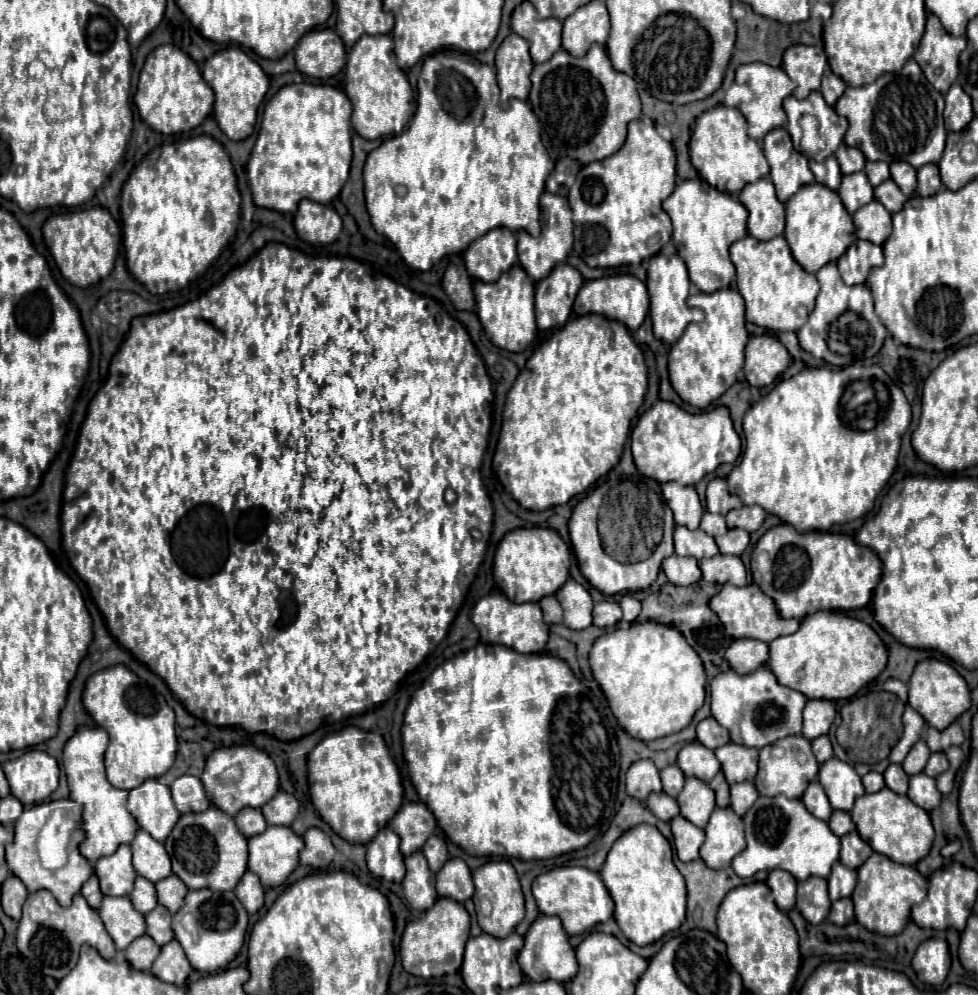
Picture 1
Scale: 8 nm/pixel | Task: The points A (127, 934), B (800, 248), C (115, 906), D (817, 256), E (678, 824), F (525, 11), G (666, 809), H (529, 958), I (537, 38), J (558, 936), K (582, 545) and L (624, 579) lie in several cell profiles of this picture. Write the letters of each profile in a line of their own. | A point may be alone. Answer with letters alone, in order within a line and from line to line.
A C
B D
E
F I
G
H J
K L

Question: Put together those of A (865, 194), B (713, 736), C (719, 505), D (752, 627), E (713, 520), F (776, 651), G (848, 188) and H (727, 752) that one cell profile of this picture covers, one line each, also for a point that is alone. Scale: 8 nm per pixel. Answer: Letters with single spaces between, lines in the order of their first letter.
A G
B
C
D
E
F
H

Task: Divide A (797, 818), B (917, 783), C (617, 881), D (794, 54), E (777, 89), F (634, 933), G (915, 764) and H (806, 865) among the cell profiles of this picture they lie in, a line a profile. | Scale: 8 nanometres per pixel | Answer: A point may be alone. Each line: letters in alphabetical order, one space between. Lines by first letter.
A H
B
C F
D
E
G

